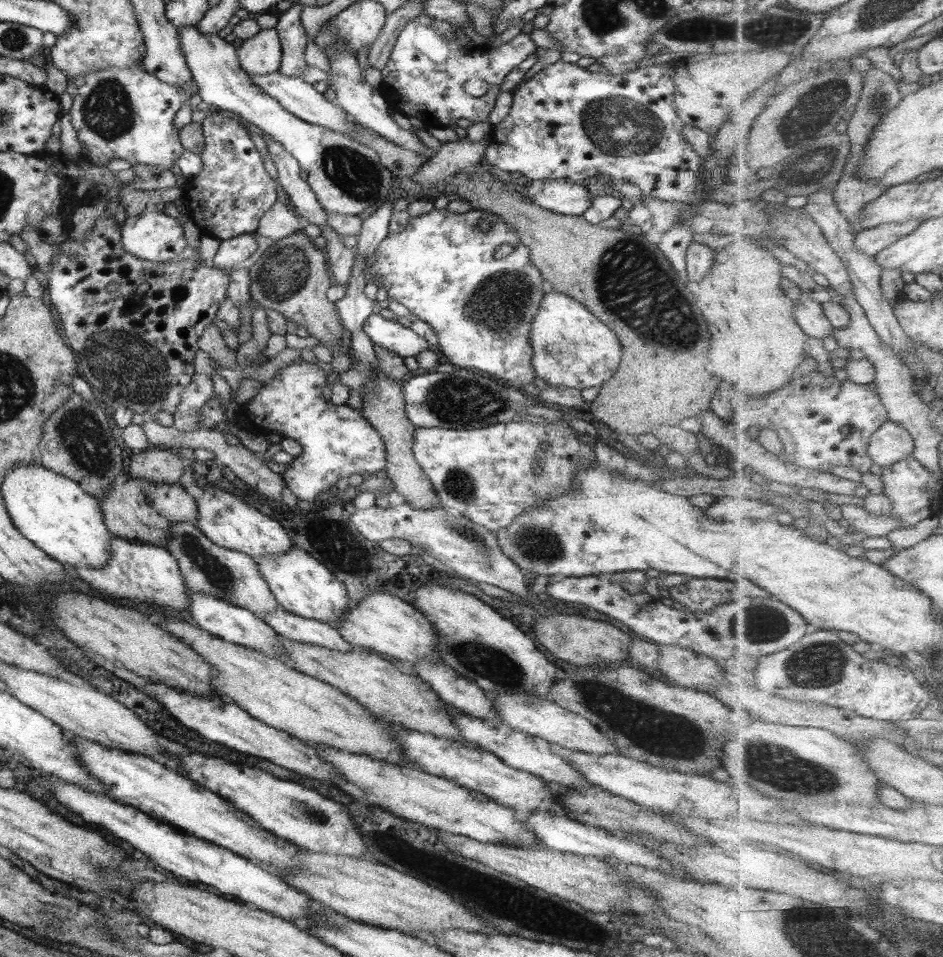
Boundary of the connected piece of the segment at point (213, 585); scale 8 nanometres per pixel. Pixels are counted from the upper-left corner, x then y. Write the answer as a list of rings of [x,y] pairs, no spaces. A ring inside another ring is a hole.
[[[178,522],[171,526],[167,539],[168,550],[174,556],[190,591],[214,595],[232,605],[250,610],[260,619],[264,619],[280,605],[258,571],[256,562],[248,554],[216,545],[190,522]]]

